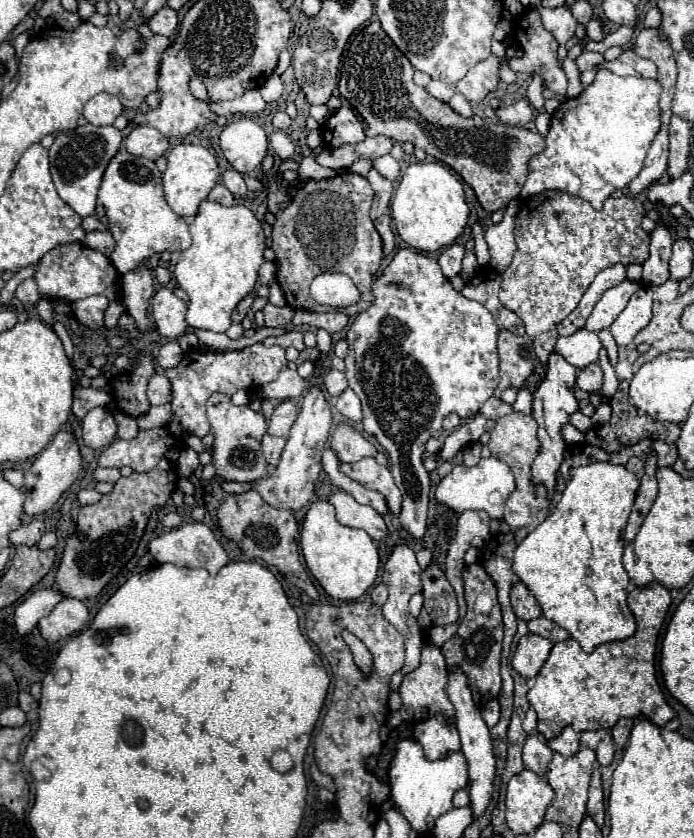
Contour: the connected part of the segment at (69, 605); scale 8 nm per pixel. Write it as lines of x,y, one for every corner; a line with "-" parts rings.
65,597
63,601
59,601
55,605
55,609
47,617
43,617
39,621
37,627
41,631
41,637
47,643
57,643
57,641
67,639
73,633
81,631
83,625
87,623
87,619
89,619
89,611
83,605
83,601

